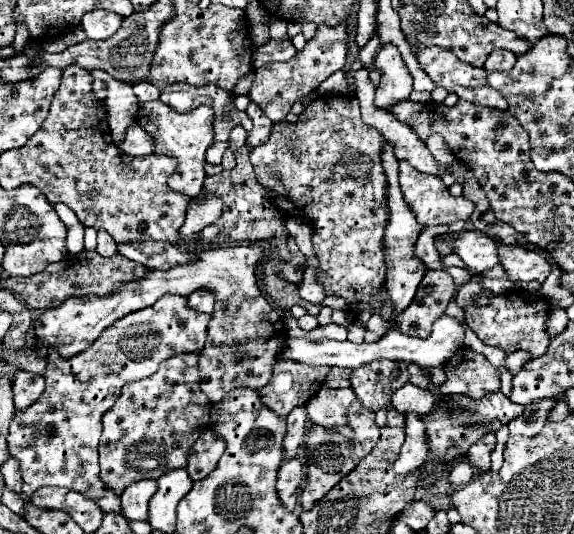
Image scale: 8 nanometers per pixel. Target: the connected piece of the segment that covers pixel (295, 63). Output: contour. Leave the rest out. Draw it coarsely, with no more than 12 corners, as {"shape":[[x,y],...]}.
{"shape":[[346,24],[318,26],[292,60],[254,72],[273,122],[346,62]]}

